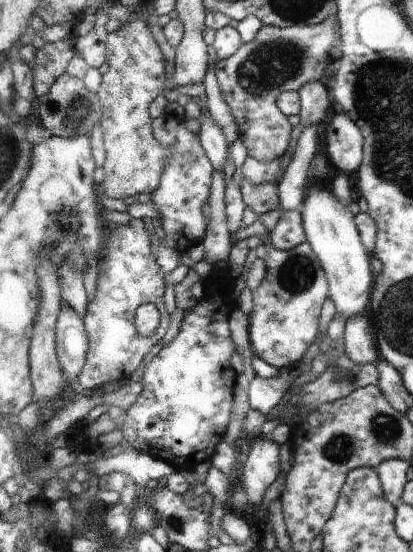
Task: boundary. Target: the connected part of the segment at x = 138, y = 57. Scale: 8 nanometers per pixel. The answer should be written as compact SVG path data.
M135 19L124 24L121 30L108 35L108 64L109 70L104 75L100 88L101 100L104 103L104 142L106 148L106 162L103 166L106 171L103 189L111 198L125 200L137 194L153 194L159 190L160 179L164 168L168 164L169 150L158 141L153 132L153 119L151 118L151 104L166 90L165 63L159 45L153 39L153 32L145 20Z

